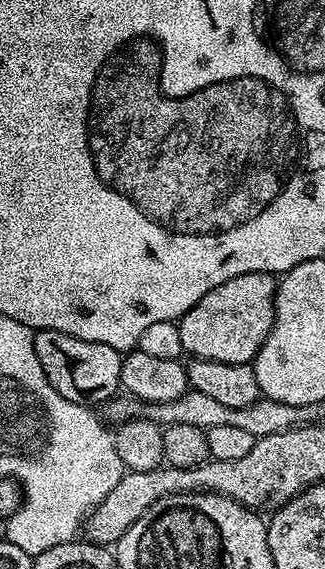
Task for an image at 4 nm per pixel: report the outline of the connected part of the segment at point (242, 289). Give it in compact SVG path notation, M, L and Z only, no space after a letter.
M271 272L239 274L239 278L231 278L231 282L207 290L180 318L183 353L199 360L252 365L273 329L276 300L277 280Z

